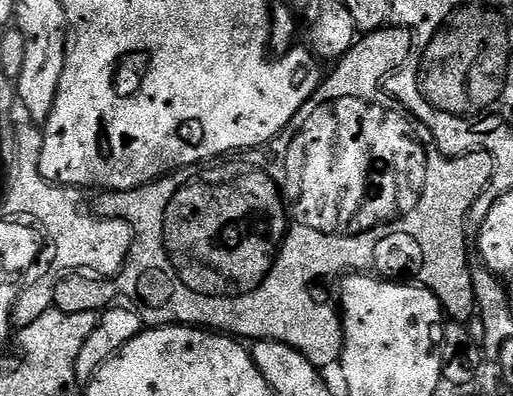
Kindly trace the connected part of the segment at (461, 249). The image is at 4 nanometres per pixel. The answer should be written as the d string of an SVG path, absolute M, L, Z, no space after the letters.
M383 26L376 29L374 32L368 32L359 35L358 39L354 41L352 50L348 50L348 54L342 57L341 60L337 61L333 65L334 68L329 69L328 75L323 79L320 87L314 91L312 98L308 102L304 102L302 109L296 113L292 118L292 122L288 122L288 126L284 129L277 138L269 143L261 145L261 147L251 148L249 150L243 150L237 154L231 155L229 158L223 159L221 162L203 162L201 164L192 164L189 168L180 168L177 172L173 174L167 174L157 180L153 180L151 184L141 184L139 188L129 188L123 192L112 192L109 190L103 191L94 200L94 208L92 207L93 215L100 216L103 218L117 218L120 220L125 220L129 224L131 230L134 232L134 237L132 238L132 246L130 247L130 253L128 258L124 262L121 272L118 273L116 277L116 283L118 283L118 288L114 285L115 281L110 278L91 278L86 274L66 274L63 275L63 280L60 279L55 283L54 286L54 299L52 301L53 307L60 312L67 312L68 314L80 314L81 312L96 312L101 313L103 310L111 307L115 303L114 300L118 296L118 292L122 296L130 296L129 303L140 313L142 316L143 325L146 326L193 326L196 328L205 328L207 330L213 330L215 332L220 332L228 336L233 336L235 338L241 338L246 342L257 342L260 340L271 340L272 342L280 342L281 344L287 344L292 346L300 354L304 354L304 358L308 358L308 362L312 362L312 366L319 370L327 370L339 363L342 359L342 313L340 311L339 305L330 297L330 292L326 289L326 280L330 280L333 276L338 276L337 278L345 277L347 274L377 274L379 277L385 278L387 280L406 281L413 282L418 285L419 288L426 288L430 292L436 294L436 298L442 304L443 313L453 323L460 324L463 326L469 325L469 320L472 321L476 316L476 305L474 303L474 290L476 287L476 281L474 281L474 276L470 273L470 260L466 257L466 219L470 216L470 211L474 208L474 203L482 196L482 191L486 188L486 183L489 185L492 180L491 173L488 171L488 165L491 163L492 157L489 152L467 152L465 156L445 156L442 152L438 150L438 144L432 138L432 134L428 130L428 126L424 126L424 122L414 119L413 116L407 114L403 111L402 103L395 100L389 92L386 91L384 87L384 81L395 75L399 68L403 68L408 62L410 57L410 51L414 45L414 34L409 28L404 28L401 26Z

